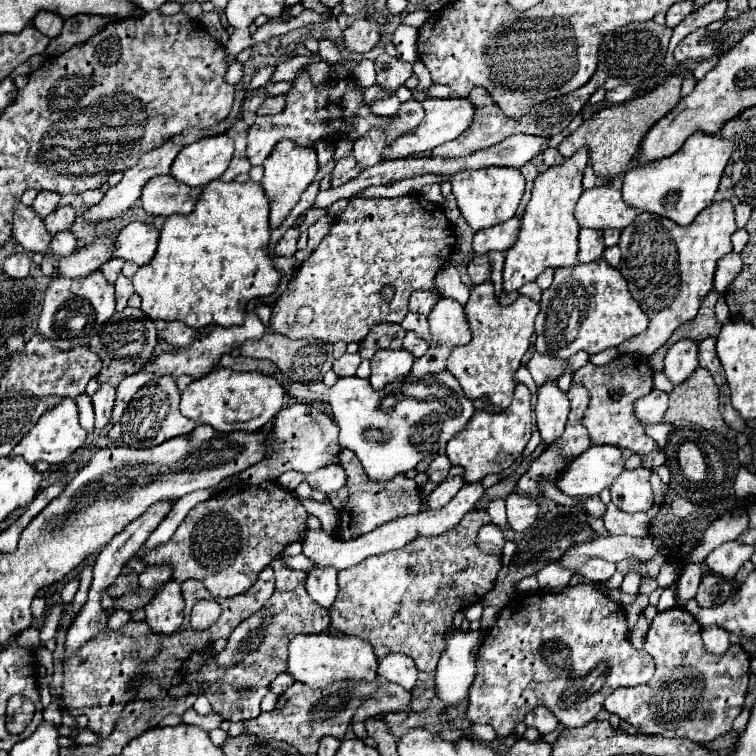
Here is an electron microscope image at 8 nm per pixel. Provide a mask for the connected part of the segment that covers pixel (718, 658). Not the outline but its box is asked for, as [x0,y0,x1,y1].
[604,609,750,743]

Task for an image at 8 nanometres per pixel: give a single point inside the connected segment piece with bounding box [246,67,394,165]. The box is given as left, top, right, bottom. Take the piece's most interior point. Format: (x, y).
(333, 110)

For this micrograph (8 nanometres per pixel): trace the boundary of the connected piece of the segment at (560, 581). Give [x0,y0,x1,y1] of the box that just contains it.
[536,563,572,593]

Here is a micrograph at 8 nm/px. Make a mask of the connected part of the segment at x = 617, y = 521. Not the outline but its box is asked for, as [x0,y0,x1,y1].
[604,503,650,537]

